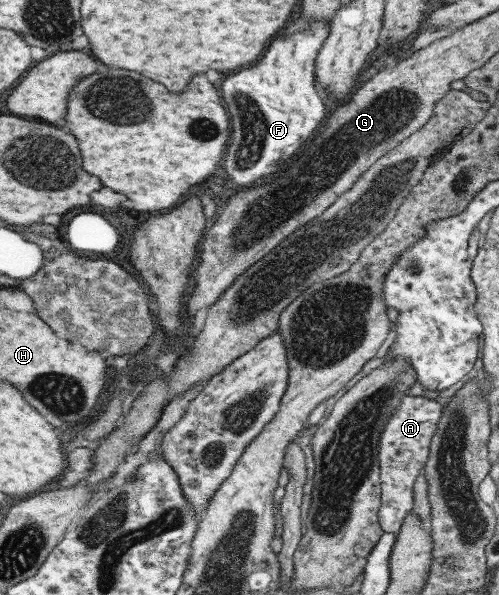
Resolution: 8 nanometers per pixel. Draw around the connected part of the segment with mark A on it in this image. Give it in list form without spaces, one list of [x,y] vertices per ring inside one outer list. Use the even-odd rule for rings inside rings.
[[[405,396],[381,430],[378,445],[381,505],[379,525],[384,533],[398,533],[405,516],[413,510],[413,492],[420,485],[433,434],[443,413],[443,405],[424,396]]]

